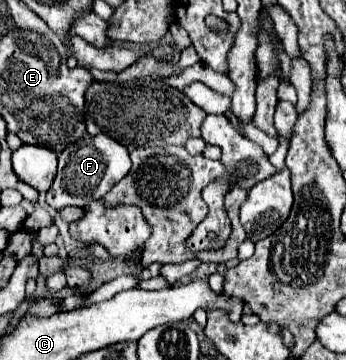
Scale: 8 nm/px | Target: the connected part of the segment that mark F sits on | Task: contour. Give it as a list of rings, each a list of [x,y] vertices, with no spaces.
[[[95,135],[85,137],[81,143],[73,143],[73,147],[65,147],[65,151],[59,155],[59,171],[51,185],[51,191],[47,193],[47,203],[55,209],[77,205],[85,207],[91,199],[105,197],[115,183],[119,183],[131,169],[131,159],[127,153],[127,147],[117,143],[115,139],[109,139],[107,135]]]

